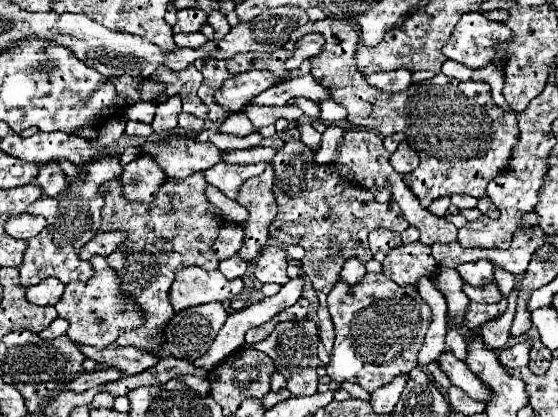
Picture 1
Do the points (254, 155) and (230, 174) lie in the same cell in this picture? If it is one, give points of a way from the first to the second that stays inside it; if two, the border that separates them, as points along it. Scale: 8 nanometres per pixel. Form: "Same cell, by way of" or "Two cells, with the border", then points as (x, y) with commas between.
Two cells, with the border (221, 162), (244, 165), (259, 162), (271, 163)

